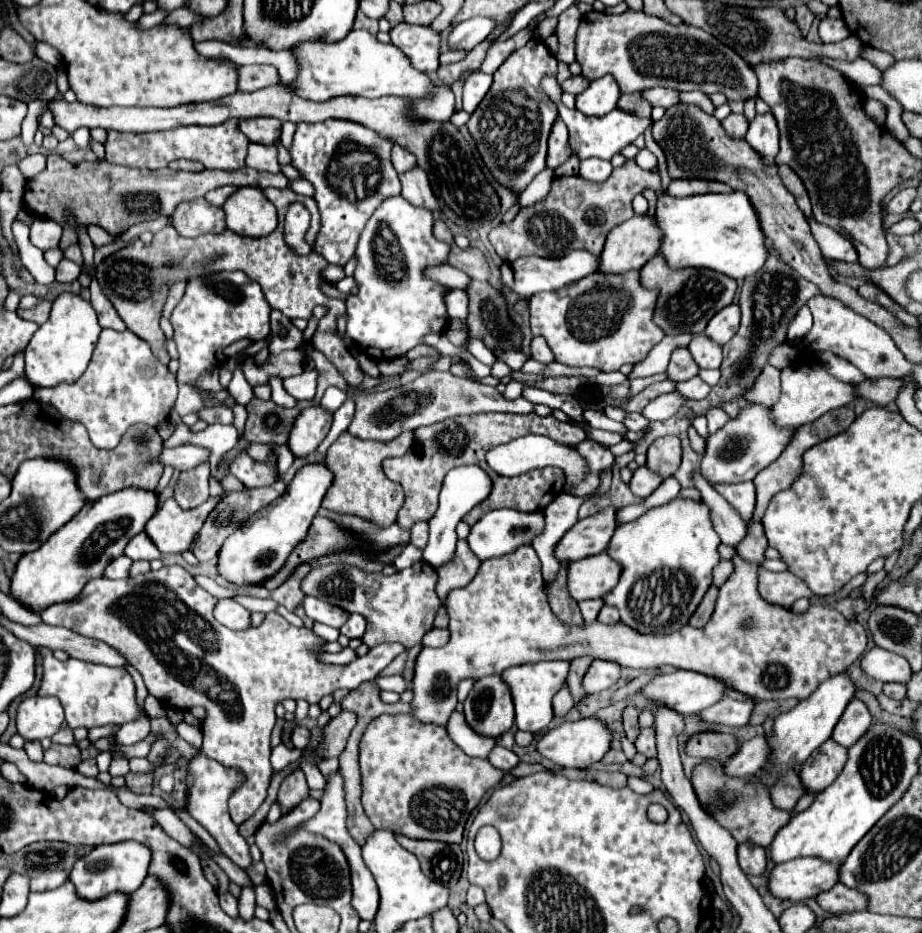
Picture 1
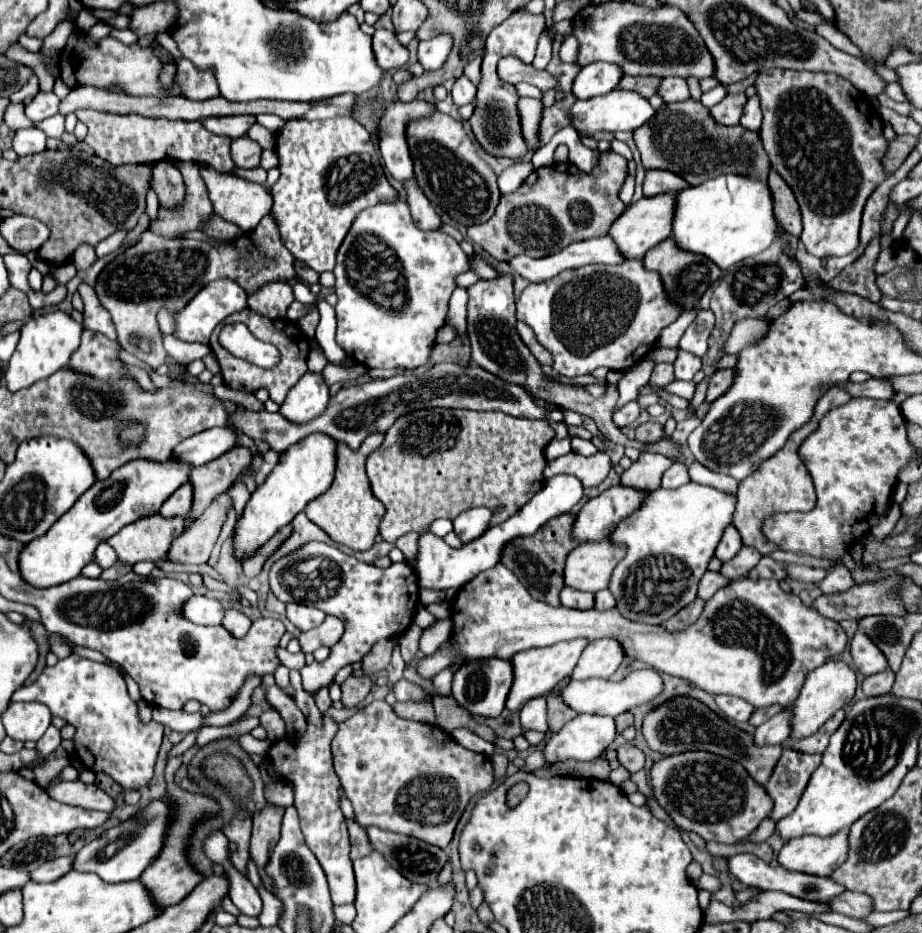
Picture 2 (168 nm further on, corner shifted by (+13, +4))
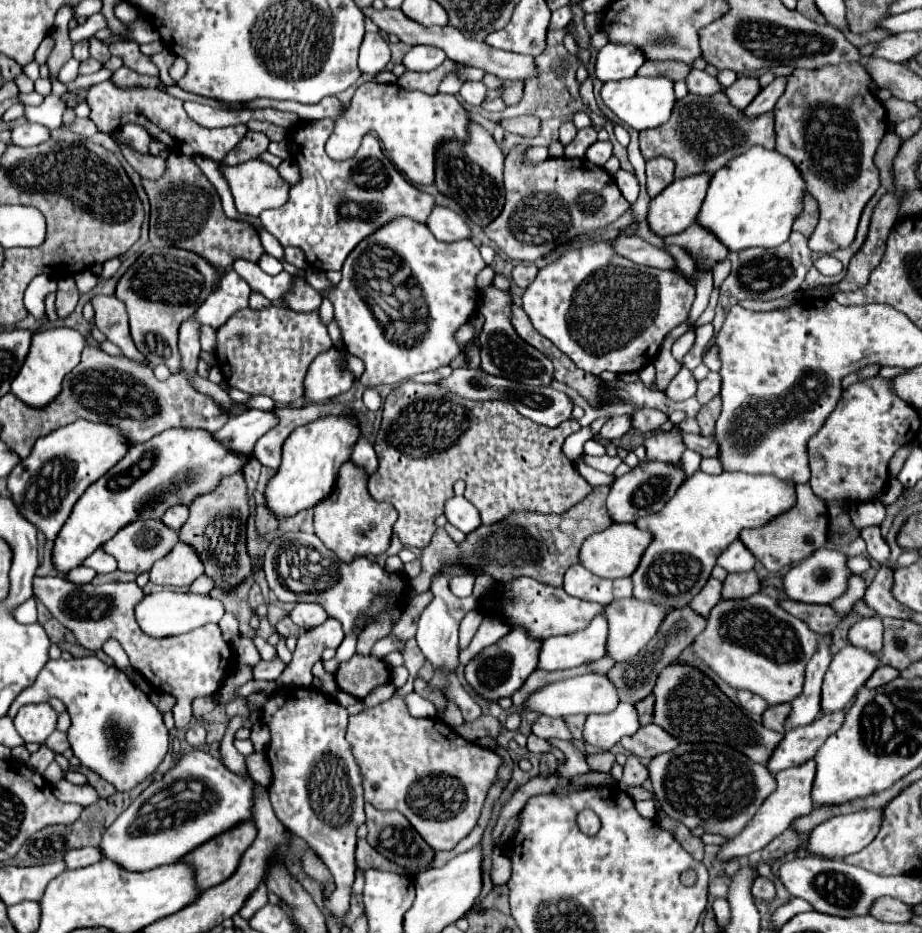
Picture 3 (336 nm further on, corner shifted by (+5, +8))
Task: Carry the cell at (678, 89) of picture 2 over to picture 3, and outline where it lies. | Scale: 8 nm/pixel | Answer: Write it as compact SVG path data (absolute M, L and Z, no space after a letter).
M693 69L687 77L687 87L689 87L689 93L695 93L695 95L715 95L721 91L721 83L717 81L717 77L709 75L707 71L699 71L699 69Z

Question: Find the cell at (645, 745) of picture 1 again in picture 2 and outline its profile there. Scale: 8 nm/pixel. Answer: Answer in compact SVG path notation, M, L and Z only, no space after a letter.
M625 743L617 749L619 753L619 761L623 767L627 767L631 773L639 771L645 765L645 755L641 749L637 749L633 743Z

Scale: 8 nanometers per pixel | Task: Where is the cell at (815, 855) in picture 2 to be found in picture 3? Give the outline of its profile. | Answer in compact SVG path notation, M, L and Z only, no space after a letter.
M883 807L853 811L853 813L845 813L845 815L835 815L835 817L823 821L821 825L817 825L817 827L811 831L807 851L809 851L811 855L825 857L825 859L847 857L847 855L851 855L851 853L861 851L865 845L869 845L869 843L875 839L875 835L879 833L881 825L883 825Z

